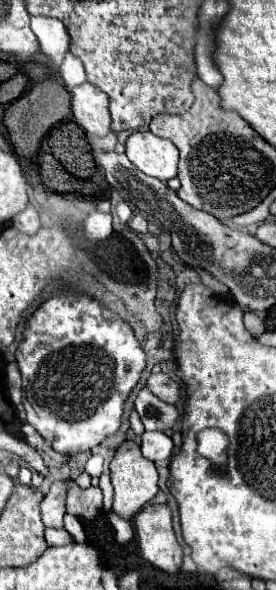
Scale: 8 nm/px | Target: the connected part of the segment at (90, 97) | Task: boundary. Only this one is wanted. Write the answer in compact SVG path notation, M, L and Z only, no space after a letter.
M81 83L71 91L71 111L75 121L93 135L107 135L111 117L109 117L109 97L91 83Z

